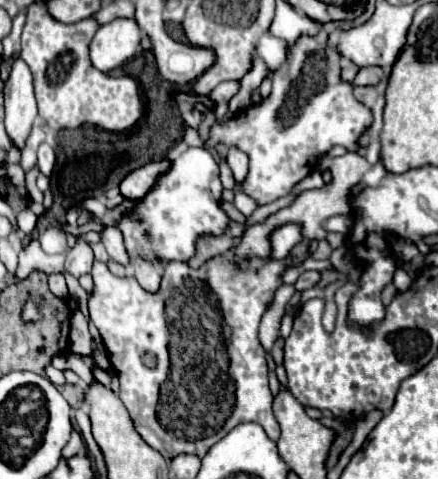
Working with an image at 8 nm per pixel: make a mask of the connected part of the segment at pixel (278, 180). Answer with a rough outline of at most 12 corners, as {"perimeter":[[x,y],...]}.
{"perimeter":[[303,35],[259,105],[205,145],[249,155],[243,191],[285,197],[373,123],[337,53]]}

